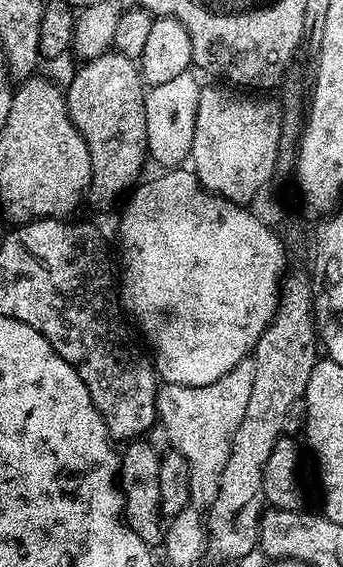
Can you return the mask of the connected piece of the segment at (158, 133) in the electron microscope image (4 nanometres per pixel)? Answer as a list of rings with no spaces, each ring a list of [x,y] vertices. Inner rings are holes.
[[[190,71],[183,72],[170,82],[154,85],[144,95],[145,126],[147,127],[147,151],[152,161],[164,164],[164,169],[178,168],[190,157],[193,146],[193,130],[197,118],[200,81],[191,77]]]

